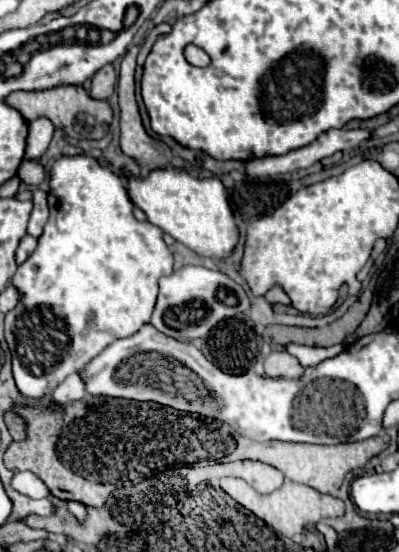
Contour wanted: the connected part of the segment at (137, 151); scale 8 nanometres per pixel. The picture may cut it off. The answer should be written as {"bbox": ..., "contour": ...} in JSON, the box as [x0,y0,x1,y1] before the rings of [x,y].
{"bbox":[118,45,172,169],"contour":[[[132,45],[128,49],[128,53],[122,59],[122,67],[120,67],[120,83],[118,83],[118,97],[120,97],[120,147],[126,155],[134,157],[138,163],[148,165],[150,169],[156,167],[168,167],[170,159],[172,159],[172,151],[166,143],[162,143],[160,139],[154,139],[146,133],[142,119],[140,119],[140,111],[138,111],[138,103],[136,103],[136,95],[134,95],[134,69],[136,69],[136,55],[140,51],[140,45]]]}

